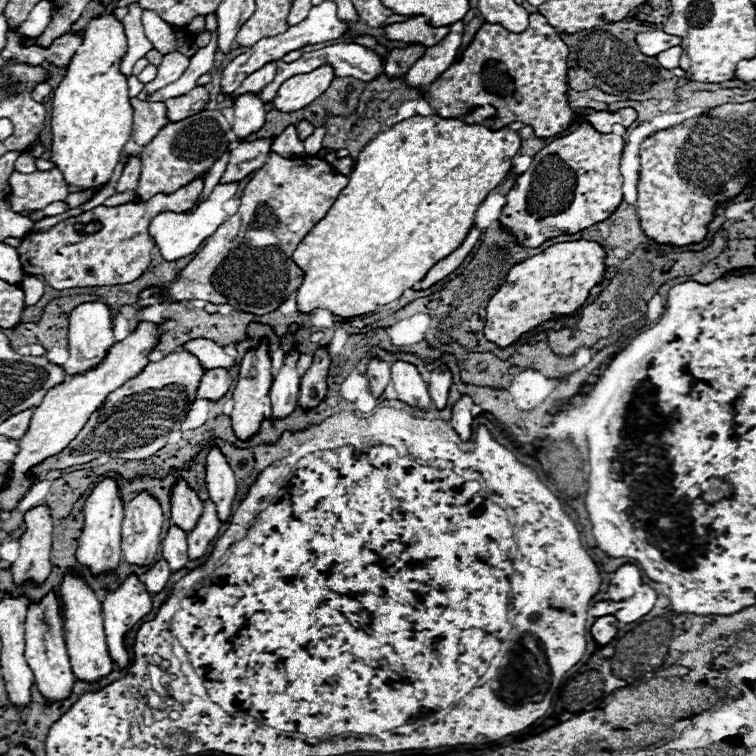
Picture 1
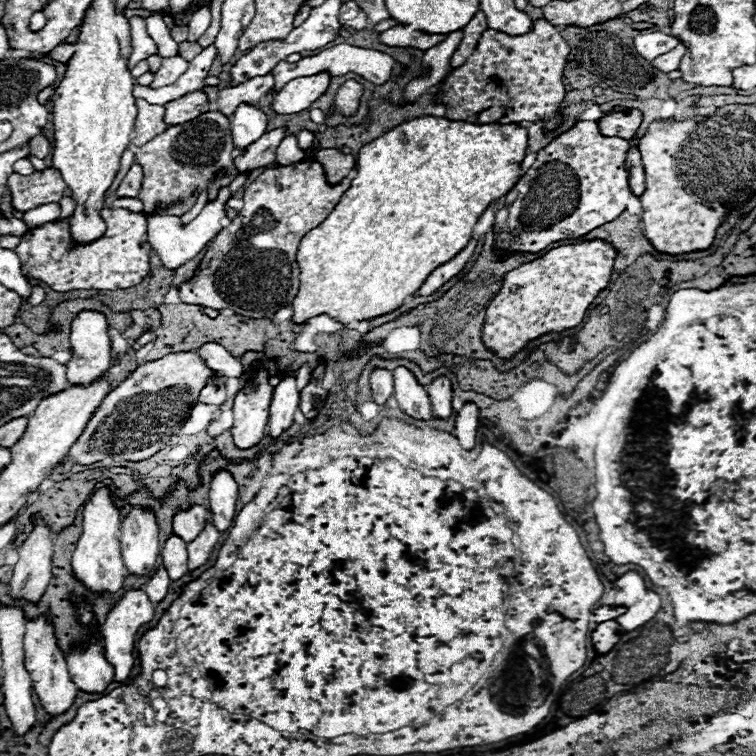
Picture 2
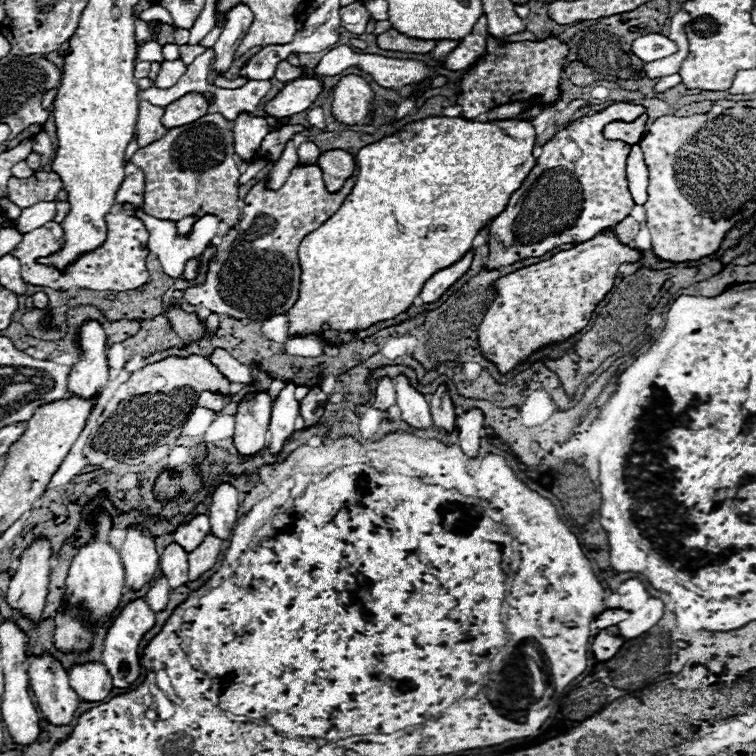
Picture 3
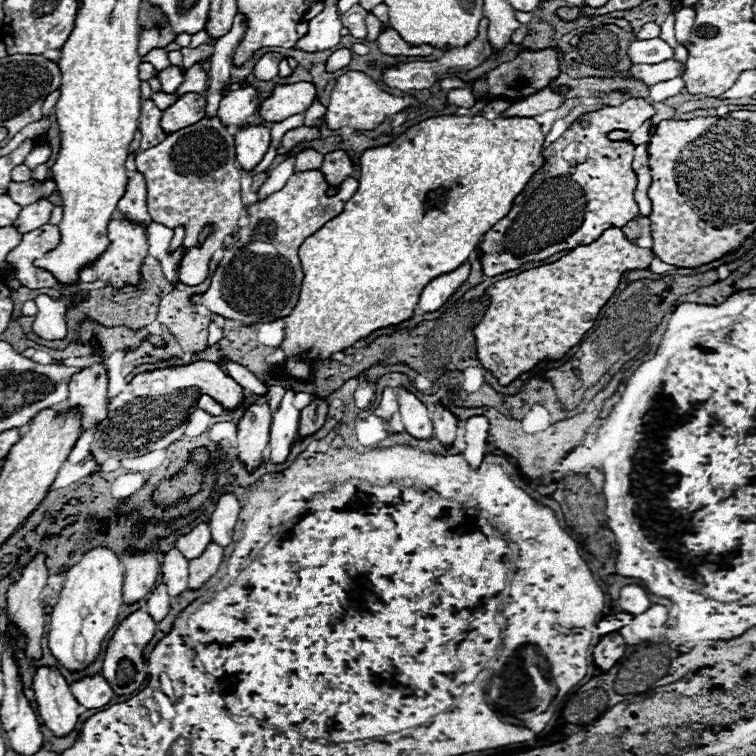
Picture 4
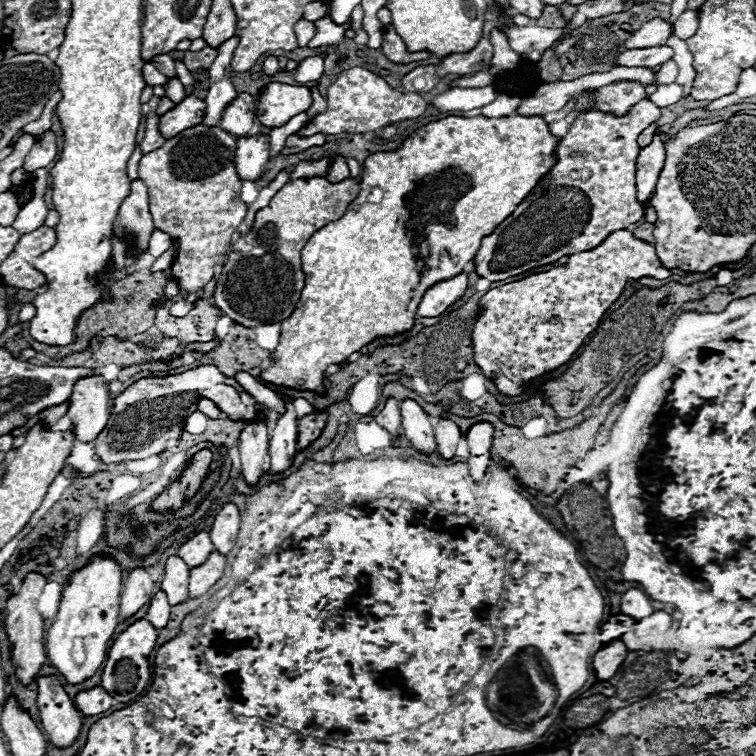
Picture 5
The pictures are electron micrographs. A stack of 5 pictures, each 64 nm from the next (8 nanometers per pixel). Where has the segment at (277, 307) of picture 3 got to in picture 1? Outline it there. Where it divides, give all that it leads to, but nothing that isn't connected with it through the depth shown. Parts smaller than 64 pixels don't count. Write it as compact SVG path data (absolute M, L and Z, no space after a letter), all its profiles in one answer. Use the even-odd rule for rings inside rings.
M270 152L268 162L254 170L244 186L238 212L206 240L172 284L162 290L146 288L140 292L140 300L148 300L156 292L162 292L162 296L172 300L198 298L212 304L232 304L238 310L258 316L276 310L304 278L304 270L292 262L292 252L326 216L346 184L348 176L338 174L326 160L316 156L286 160Z

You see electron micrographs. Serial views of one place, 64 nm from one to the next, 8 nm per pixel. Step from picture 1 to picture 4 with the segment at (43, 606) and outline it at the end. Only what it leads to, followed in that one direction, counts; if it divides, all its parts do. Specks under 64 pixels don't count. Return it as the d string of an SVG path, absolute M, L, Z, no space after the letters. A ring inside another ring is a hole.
M38 666L32 678L32 688L36 692L36 704L44 724L56 736L74 730L78 716L84 710L72 696L62 672L56 666Z

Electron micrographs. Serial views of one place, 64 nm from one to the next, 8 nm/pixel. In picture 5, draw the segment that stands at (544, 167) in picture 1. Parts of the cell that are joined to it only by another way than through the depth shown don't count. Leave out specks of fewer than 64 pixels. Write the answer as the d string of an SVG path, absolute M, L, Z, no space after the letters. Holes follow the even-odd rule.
M648 98L636 102L626 116L612 116L610 112L584 112L580 114L568 134L556 146L556 164L548 174L540 178L536 188L516 206L512 216L498 224L492 234L488 234L474 258L476 272L490 282L506 280L510 276L526 274L532 268L552 264L562 256L570 256L582 250L598 246L610 232L626 230L628 226L644 218L644 208L636 200L636 158L638 158L638 134L652 122L660 118L660 108Z

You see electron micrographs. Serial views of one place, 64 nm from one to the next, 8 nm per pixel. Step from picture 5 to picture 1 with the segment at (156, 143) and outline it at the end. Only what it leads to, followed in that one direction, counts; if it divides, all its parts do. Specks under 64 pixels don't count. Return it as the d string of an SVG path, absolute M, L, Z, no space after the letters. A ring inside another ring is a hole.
M130 98L130 104L134 110L132 140L138 146L150 144L152 138L158 134L158 130L168 124L166 106L164 106L164 102L146 102L146 100L138 100L138 98Z

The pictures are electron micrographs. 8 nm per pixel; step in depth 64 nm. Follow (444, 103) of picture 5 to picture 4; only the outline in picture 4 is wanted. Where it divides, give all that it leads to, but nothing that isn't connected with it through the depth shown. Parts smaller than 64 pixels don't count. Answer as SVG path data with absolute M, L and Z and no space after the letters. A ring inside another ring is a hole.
M456 88L448 94L448 104L452 106L462 106L462 108L470 108L474 104L474 96L468 88Z

